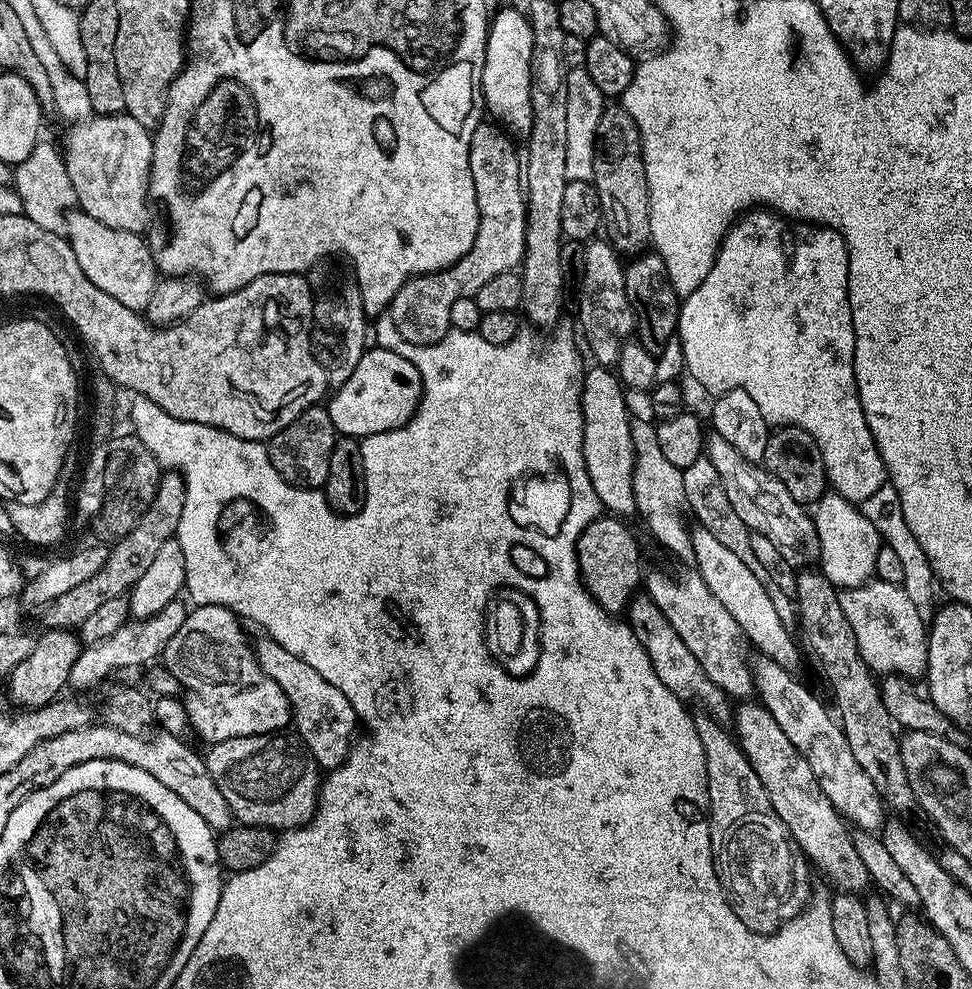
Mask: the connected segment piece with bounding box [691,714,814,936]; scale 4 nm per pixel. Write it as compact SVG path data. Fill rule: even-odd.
M700 714L691 723L704 751L708 836L712 840L712 859L716 861L715 872L720 879L721 889L737 918L750 930L768 936L807 909L814 895L812 884L808 881L809 861L796 847L796 841L793 840L790 830L786 830L782 818L778 818L766 794L766 786L762 786L762 778L754 774L754 766L750 766L739 743L729 733L729 737L724 733L727 732L725 725L707 714Z

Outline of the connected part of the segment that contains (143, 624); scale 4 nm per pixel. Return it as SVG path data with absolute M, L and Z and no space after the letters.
M177 598L162 607L152 617L144 619L129 619L128 623L123 624L110 638L102 638L102 642L94 642L81 647L78 654L78 662L74 662L74 667L70 669L70 678L67 687L71 688L92 688L99 680L107 678L111 672L120 672L123 668L140 668L151 665L152 659L163 657L164 648L178 634L182 622L186 622L190 608L183 599Z

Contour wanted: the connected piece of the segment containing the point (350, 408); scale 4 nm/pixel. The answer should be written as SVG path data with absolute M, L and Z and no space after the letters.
M372 346L361 352L353 372L335 391L331 393L332 401L327 402L326 409L337 433L344 438L363 438L400 427L419 406L423 382L414 364L402 355Z

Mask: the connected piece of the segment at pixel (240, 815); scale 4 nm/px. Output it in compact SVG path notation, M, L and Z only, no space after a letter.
M258 734L226 738L207 749L206 759L210 778L214 778L218 790L222 790L222 798L226 798L233 817L239 823L273 830L291 830L310 823L312 817L316 815L320 802L321 769L313 756L308 753L308 747L303 740L292 734L284 735L288 734Z

